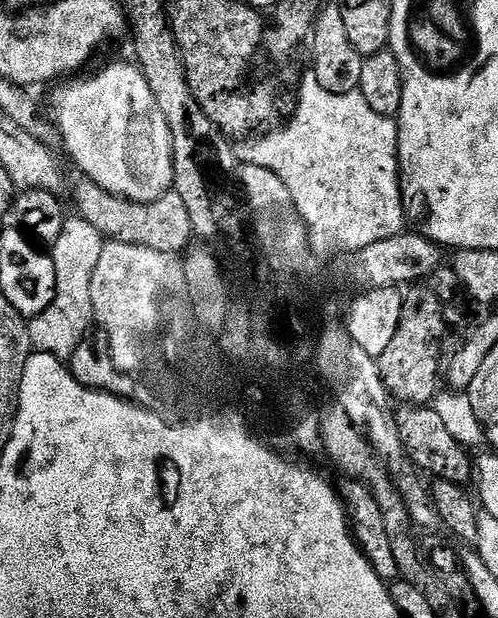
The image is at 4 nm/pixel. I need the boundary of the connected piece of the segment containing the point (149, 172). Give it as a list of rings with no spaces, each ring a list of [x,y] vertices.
[[[132,62],[112,64],[85,80],[76,79],[80,78],[72,78],[64,82],[69,84],[59,85],[61,88],[57,90],[52,104],[56,107],[54,123],[60,129],[62,148],[72,155],[73,162],[84,171],[81,173],[102,186],[102,190],[134,202],[154,202],[173,191],[175,162],[170,126],[140,68]]]

